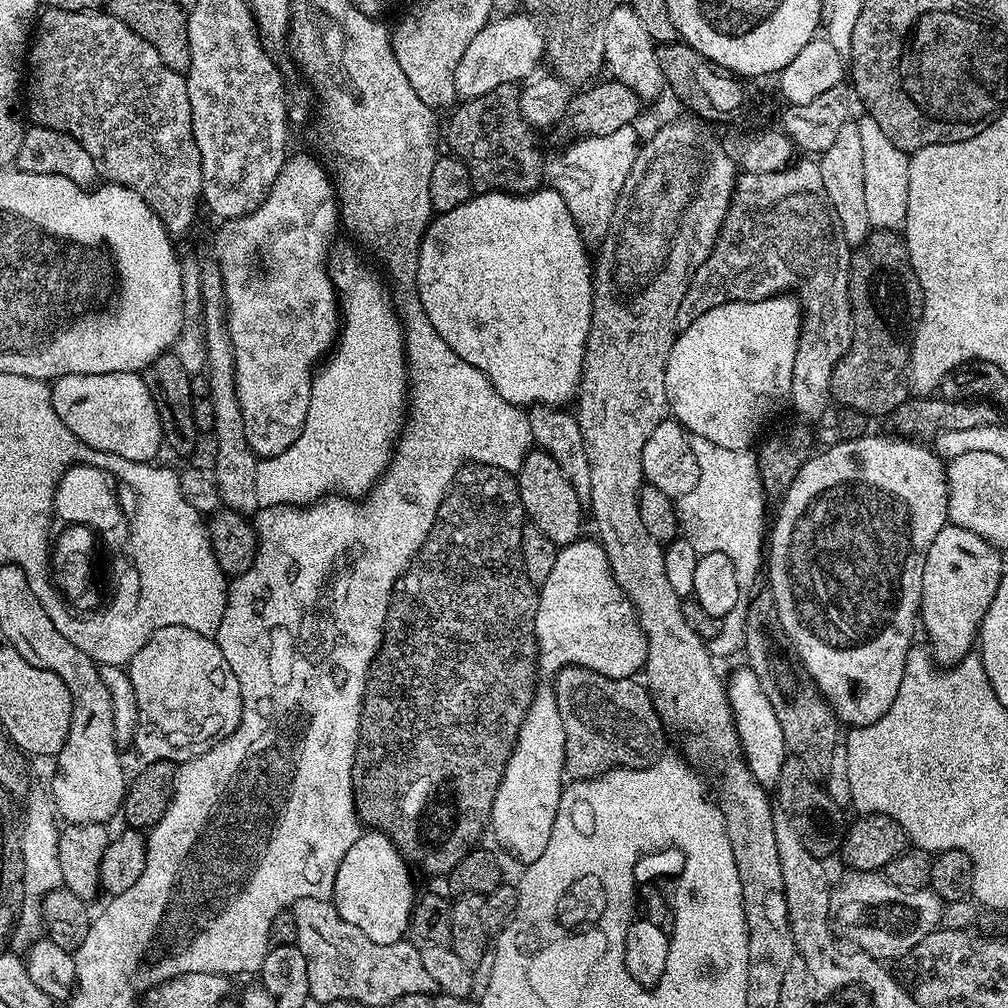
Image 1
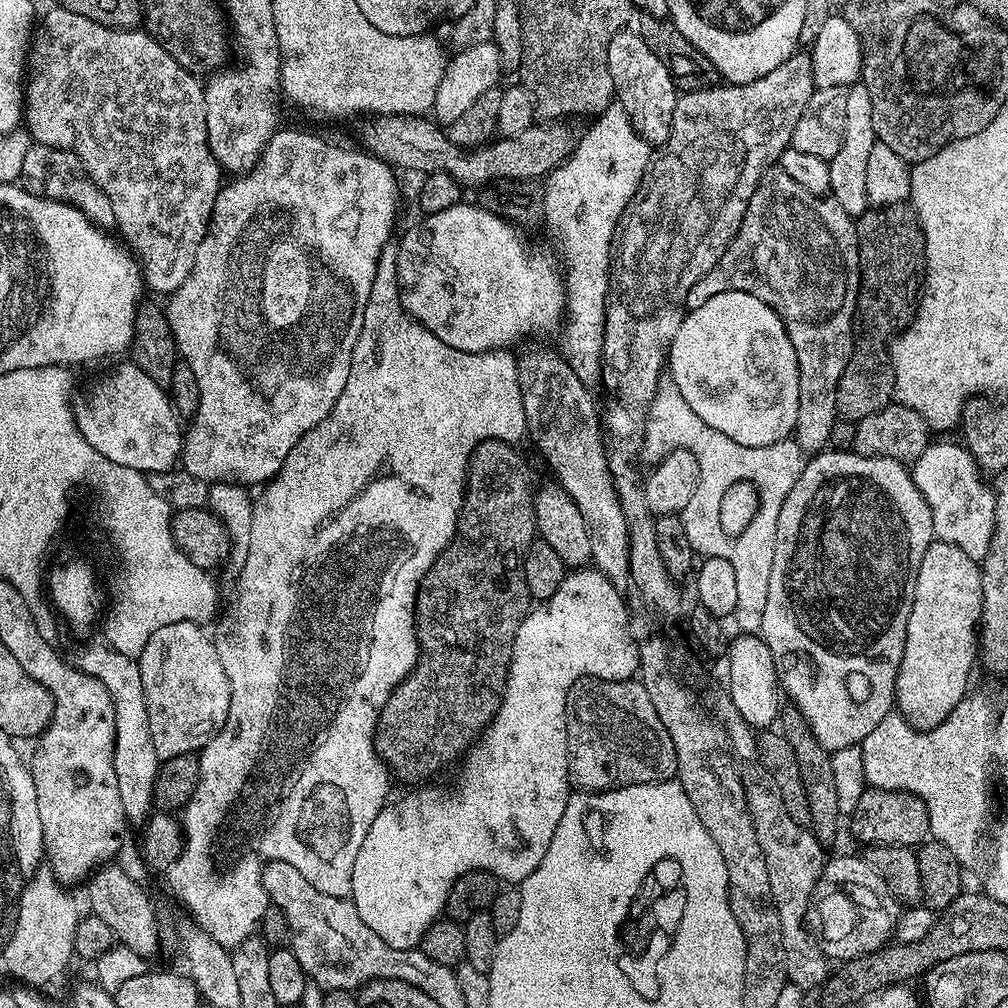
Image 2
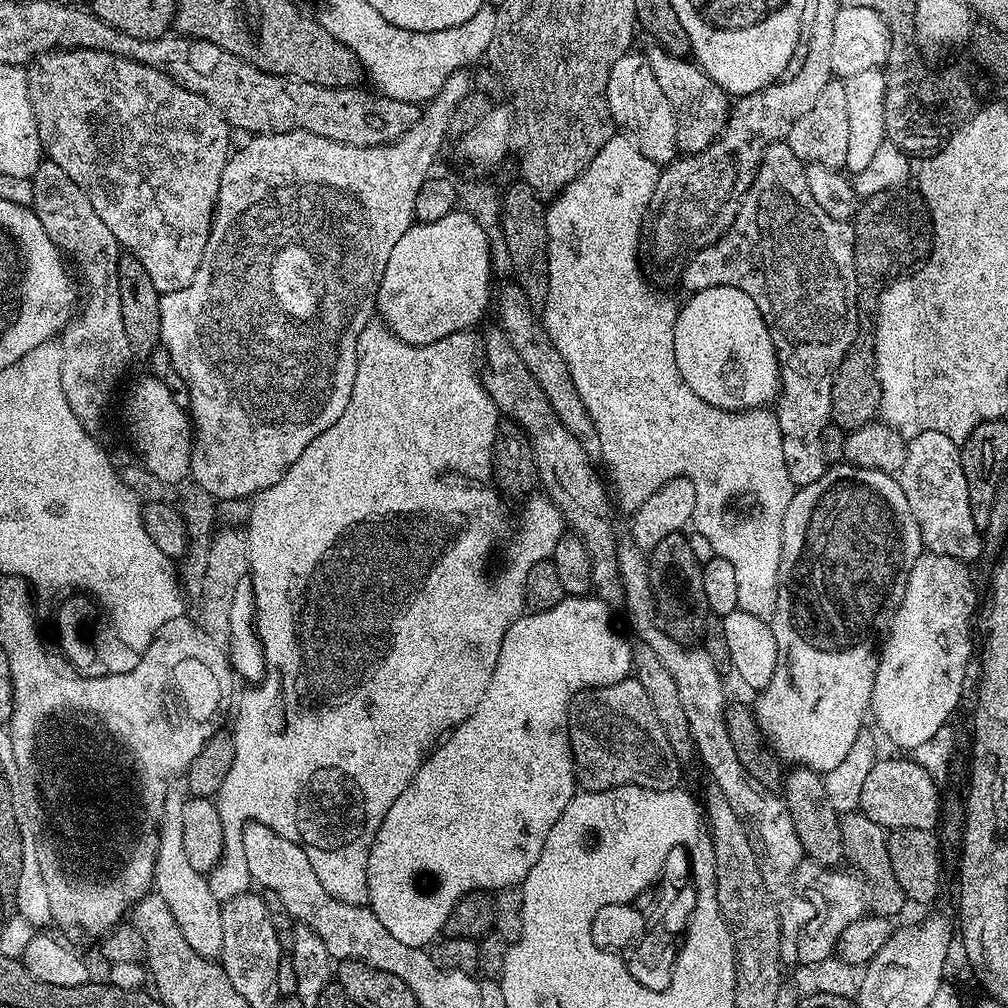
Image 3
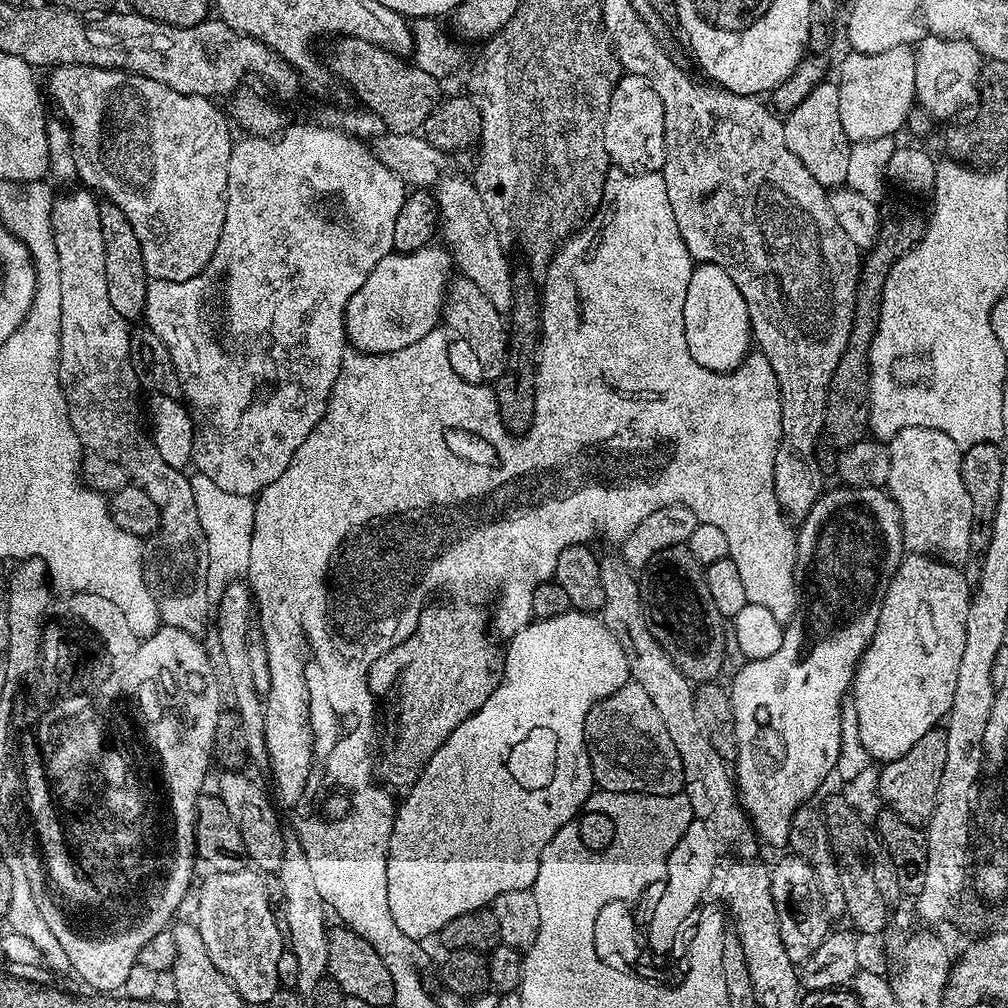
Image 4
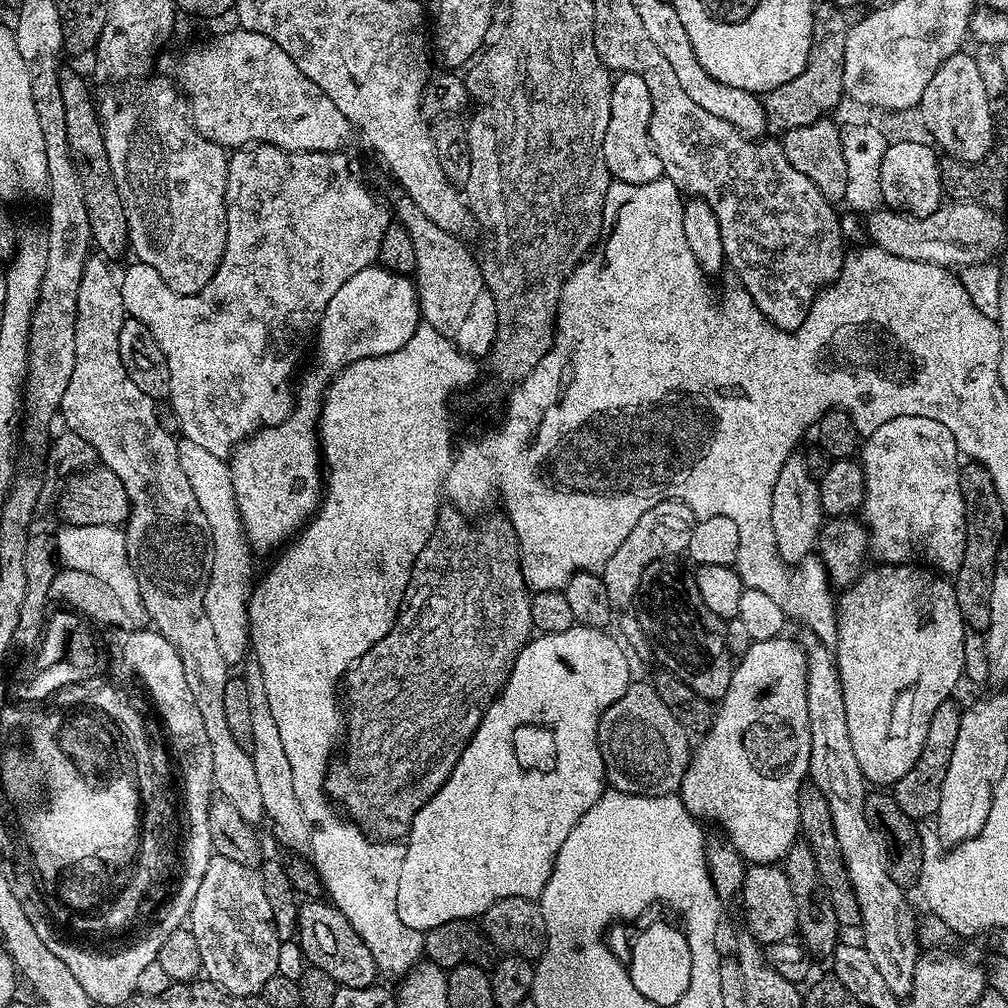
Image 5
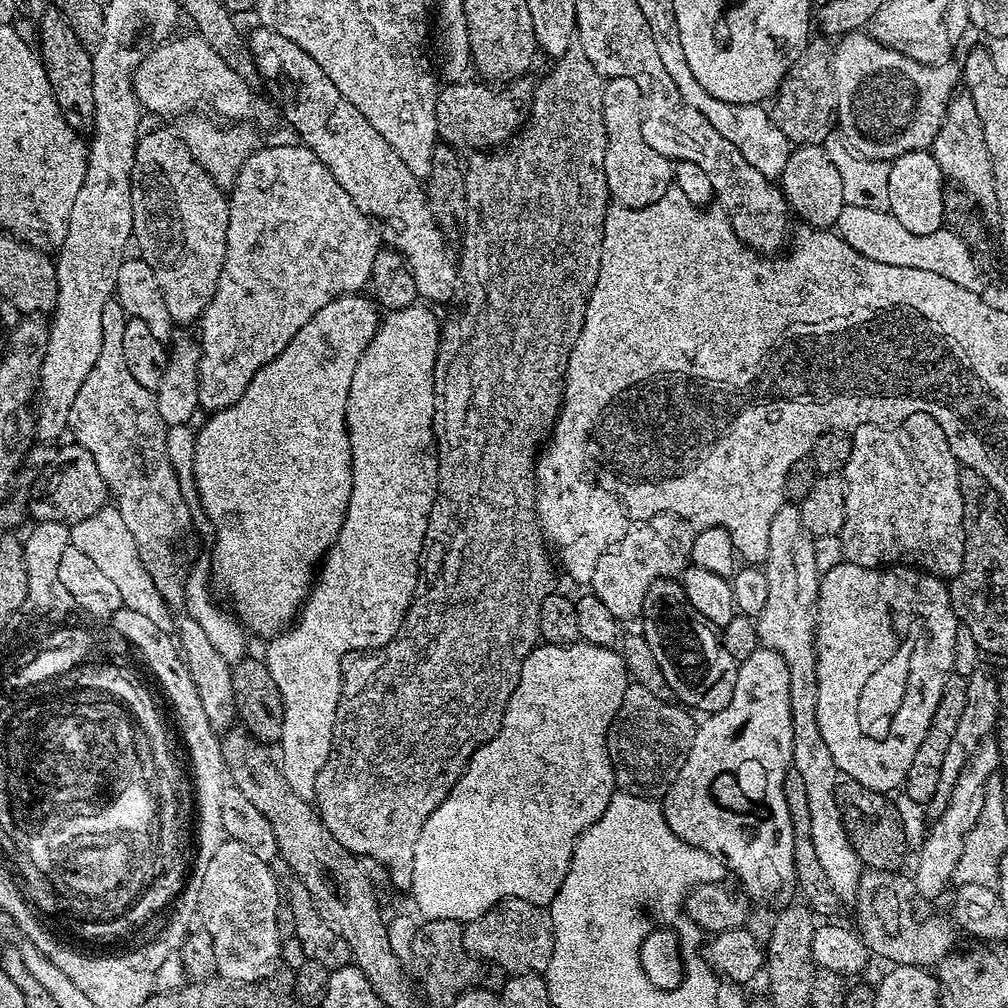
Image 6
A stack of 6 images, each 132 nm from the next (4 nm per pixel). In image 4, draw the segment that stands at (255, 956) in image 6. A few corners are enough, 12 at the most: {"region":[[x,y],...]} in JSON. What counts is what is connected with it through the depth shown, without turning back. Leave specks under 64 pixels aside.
{"region":[[256,870],[209,871],[194,923],[249,1006],[286,951]]}

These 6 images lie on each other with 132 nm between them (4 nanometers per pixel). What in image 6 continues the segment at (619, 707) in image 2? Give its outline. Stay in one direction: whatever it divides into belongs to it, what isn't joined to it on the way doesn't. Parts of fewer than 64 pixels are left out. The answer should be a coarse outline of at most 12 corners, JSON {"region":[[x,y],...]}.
{"region":[[632,684],[608,728],[619,791],[659,801],[698,724]]}

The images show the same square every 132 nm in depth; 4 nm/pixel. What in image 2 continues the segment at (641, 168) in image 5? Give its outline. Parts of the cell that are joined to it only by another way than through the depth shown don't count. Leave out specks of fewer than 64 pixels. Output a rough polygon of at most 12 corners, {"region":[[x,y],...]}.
{"region":[[639,31],[608,47],[615,99],[650,146],[666,142],[678,89]]}

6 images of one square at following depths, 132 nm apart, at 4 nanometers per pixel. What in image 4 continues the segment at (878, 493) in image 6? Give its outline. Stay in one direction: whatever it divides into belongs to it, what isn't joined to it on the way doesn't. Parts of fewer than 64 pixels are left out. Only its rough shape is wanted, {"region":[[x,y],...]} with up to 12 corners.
{"region":[[910,426],[887,441],[905,549],[964,566],[962,449]]}

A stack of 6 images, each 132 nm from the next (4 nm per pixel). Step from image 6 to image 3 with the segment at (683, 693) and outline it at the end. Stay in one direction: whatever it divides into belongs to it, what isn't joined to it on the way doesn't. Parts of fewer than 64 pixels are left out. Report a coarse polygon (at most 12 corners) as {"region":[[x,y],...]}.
{"region":[[684,532],[647,553],[663,627],[692,646],[710,620]]}

